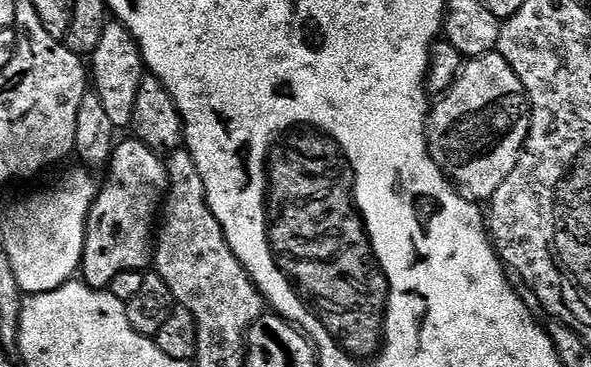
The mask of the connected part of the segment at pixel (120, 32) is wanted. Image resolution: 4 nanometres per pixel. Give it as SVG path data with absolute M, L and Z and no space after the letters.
M110 20L109 25L103 27L99 47L95 47L91 55L91 85L99 95L99 100L103 102L111 123L118 130L128 130L132 126L135 94L139 92L139 83L146 73L145 60L141 57L137 41L131 35L131 31L127 31L127 27L120 21Z

